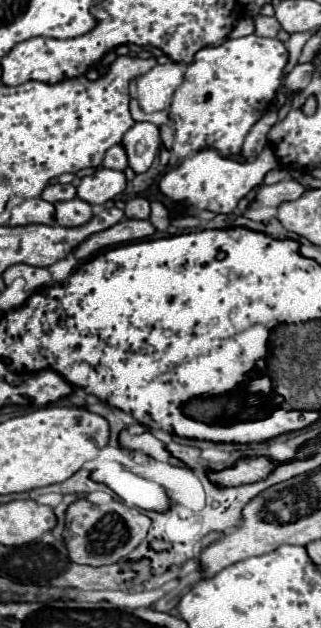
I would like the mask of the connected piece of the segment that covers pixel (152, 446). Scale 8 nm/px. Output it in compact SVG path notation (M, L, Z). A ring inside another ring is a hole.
M121 430L121 432L119 432L119 444L121 444L123 448L127 448L127 450L139 450L139 452L155 458L155 460L169 462L169 464L173 464L173 466L183 466L183 468L185 468L185 464L183 464L179 458L171 456L169 450L165 448L165 444L163 444L161 440L157 440L151 432L129 434L129 430Z

